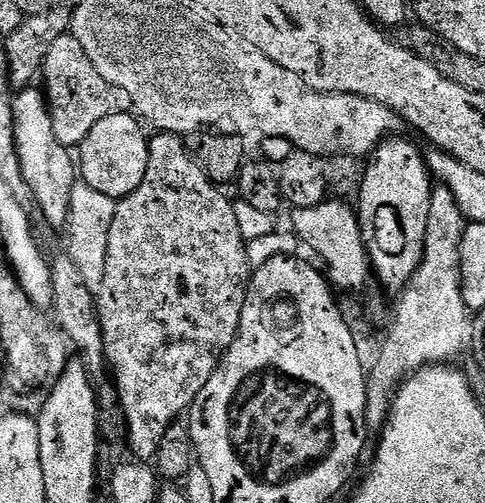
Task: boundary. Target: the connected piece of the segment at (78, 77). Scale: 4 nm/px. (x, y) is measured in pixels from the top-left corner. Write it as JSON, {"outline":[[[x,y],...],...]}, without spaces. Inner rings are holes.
{"outline":[[[65,33],[52,43],[43,61],[42,79],[46,81],[44,89],[49,102],[53,105],[50,113],[53,117],[56,139],[64,147],[77,148],[83,139],[81,132],[75,131],[80,109],[78,97],[80,96],[80,101],[84,105],[90,101],[89,106],[95,109],[102,102],[102,95],[99,95],[98,91],[109,92],[111,90],[109,83],[97,73],[93,63],[86,59],[85,50],[82,49],[81,43],[70,33]],[[66,67],[67,72],[65,71]]]}

